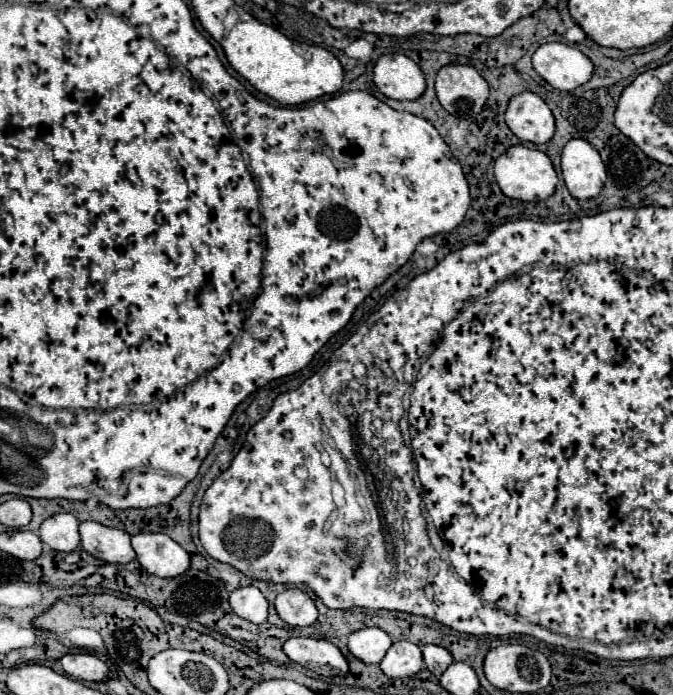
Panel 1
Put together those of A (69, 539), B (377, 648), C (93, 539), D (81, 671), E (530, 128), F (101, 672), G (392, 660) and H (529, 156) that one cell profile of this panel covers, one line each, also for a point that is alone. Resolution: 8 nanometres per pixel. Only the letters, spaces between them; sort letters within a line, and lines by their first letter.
A
B
C
D F
E
G
H

